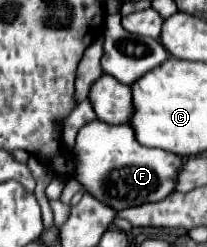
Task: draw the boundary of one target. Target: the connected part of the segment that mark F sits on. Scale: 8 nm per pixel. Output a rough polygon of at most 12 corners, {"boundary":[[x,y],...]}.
{"boundary":[[127,123],[77,131],[73,179],[115,211],[173,193],[179,155]]}

